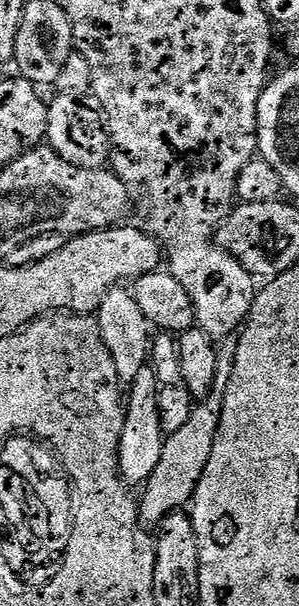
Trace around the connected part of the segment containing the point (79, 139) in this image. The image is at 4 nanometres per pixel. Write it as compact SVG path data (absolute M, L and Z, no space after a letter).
M56 94L47 108L46 142L52 151L65 161L78 167L98 171L108 166L113 150L111 132L107 129L107 114L103 112L101 101L93 94L61 95Z

